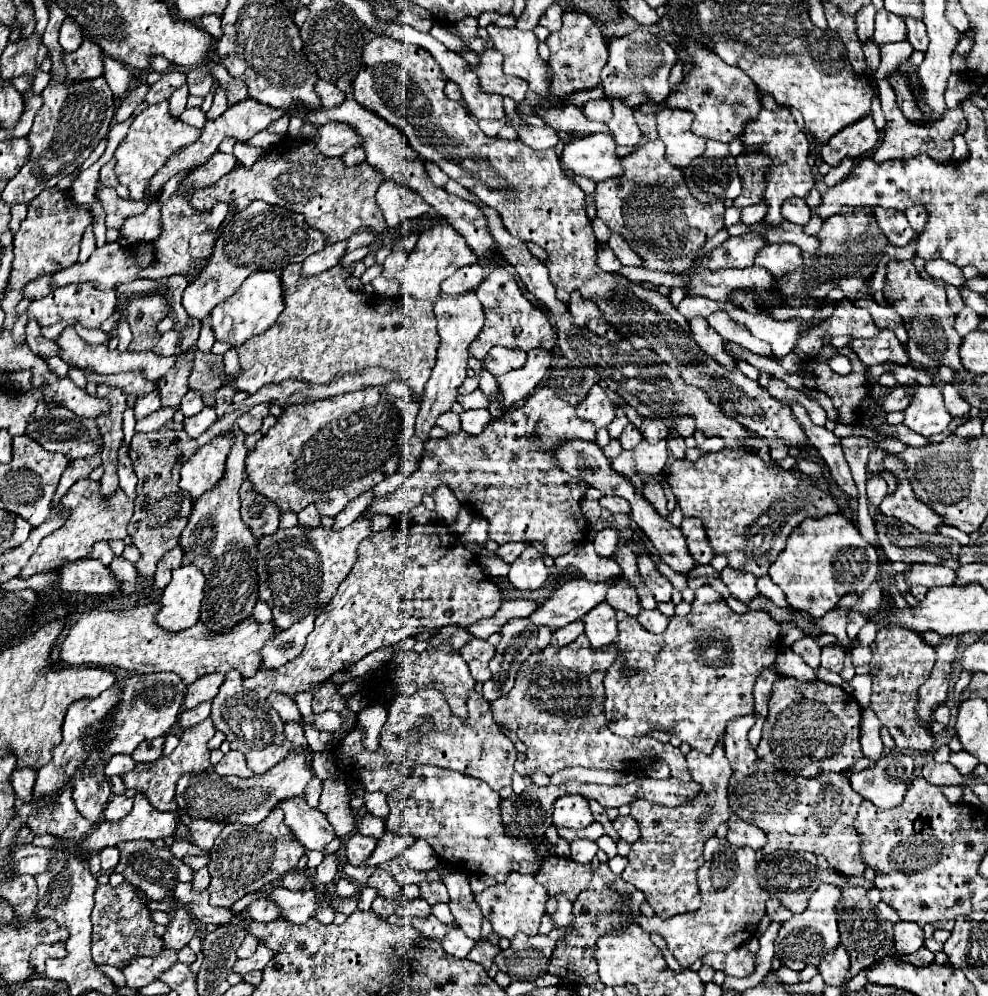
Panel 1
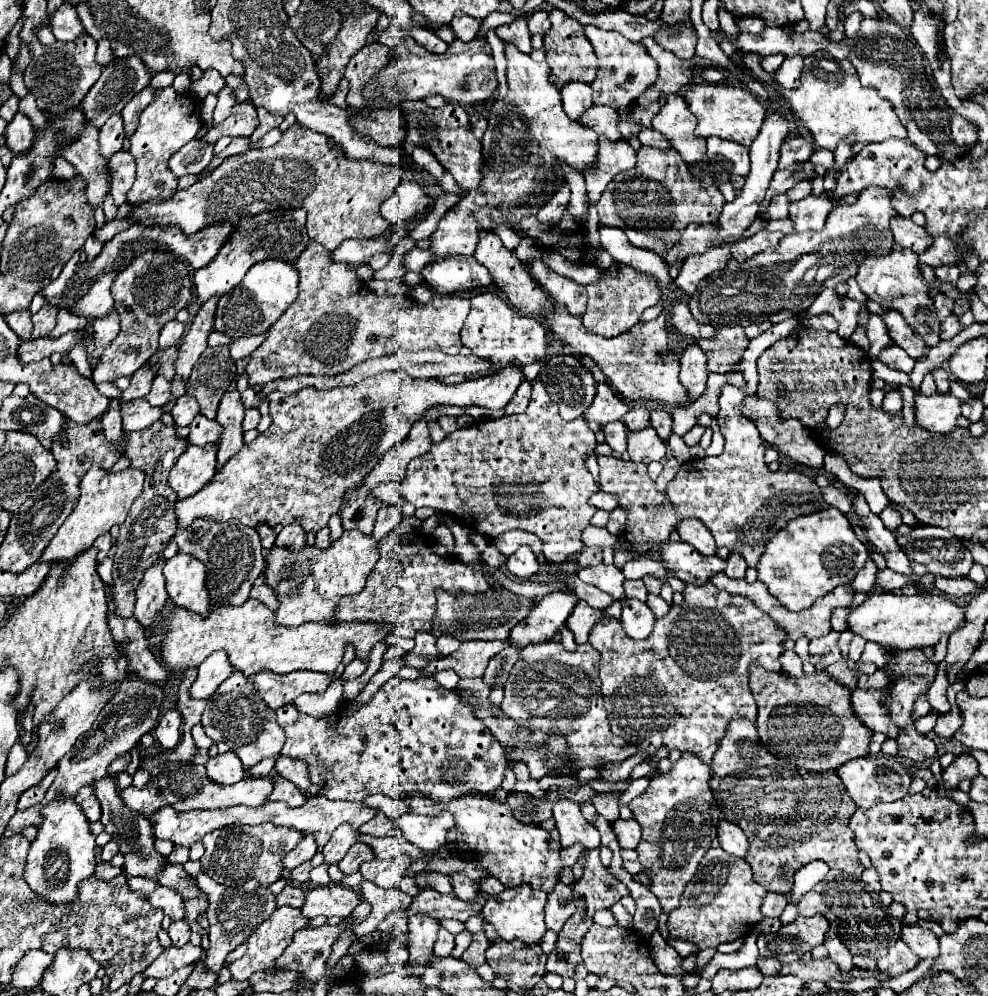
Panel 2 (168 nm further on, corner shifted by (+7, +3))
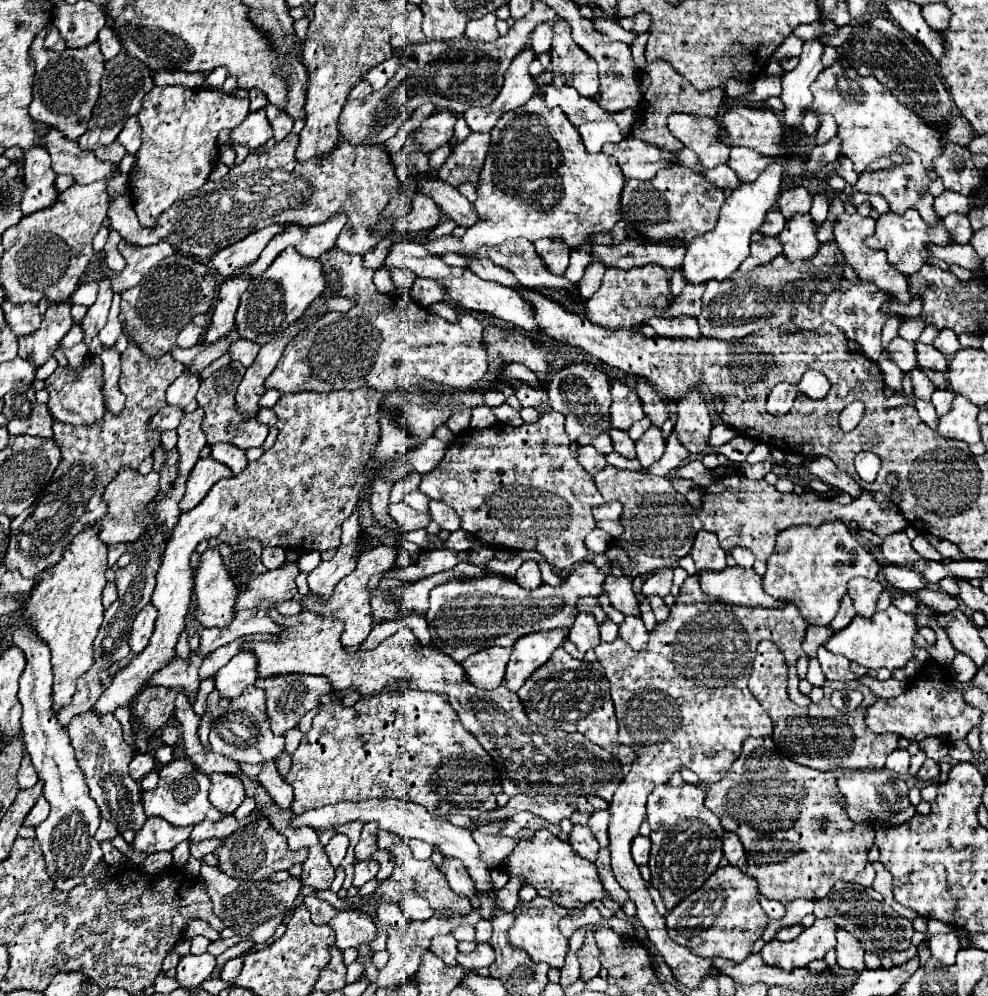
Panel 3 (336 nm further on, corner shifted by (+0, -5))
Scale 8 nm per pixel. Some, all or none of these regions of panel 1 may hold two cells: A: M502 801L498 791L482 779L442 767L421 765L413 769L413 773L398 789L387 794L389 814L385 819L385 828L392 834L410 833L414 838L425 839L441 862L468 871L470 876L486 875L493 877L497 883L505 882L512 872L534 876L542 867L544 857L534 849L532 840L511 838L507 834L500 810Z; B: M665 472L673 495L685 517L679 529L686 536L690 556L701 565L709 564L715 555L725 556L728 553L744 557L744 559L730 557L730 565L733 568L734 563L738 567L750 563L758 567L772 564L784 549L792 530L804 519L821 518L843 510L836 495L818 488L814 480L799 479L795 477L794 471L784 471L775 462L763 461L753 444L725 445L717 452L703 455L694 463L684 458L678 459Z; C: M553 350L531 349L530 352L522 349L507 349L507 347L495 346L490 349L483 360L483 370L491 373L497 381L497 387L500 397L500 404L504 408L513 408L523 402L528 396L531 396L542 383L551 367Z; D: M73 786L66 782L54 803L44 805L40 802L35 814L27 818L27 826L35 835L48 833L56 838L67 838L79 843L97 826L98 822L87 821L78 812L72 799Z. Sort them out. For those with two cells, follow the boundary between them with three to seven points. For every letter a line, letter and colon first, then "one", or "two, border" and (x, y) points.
A: one
B: two, border (685, 518), (693, 516), (702, 523), (714, 555)
C: two, border (527, 352), (526, 360), (517, 368), (504, 372), (495, 378)
D: one

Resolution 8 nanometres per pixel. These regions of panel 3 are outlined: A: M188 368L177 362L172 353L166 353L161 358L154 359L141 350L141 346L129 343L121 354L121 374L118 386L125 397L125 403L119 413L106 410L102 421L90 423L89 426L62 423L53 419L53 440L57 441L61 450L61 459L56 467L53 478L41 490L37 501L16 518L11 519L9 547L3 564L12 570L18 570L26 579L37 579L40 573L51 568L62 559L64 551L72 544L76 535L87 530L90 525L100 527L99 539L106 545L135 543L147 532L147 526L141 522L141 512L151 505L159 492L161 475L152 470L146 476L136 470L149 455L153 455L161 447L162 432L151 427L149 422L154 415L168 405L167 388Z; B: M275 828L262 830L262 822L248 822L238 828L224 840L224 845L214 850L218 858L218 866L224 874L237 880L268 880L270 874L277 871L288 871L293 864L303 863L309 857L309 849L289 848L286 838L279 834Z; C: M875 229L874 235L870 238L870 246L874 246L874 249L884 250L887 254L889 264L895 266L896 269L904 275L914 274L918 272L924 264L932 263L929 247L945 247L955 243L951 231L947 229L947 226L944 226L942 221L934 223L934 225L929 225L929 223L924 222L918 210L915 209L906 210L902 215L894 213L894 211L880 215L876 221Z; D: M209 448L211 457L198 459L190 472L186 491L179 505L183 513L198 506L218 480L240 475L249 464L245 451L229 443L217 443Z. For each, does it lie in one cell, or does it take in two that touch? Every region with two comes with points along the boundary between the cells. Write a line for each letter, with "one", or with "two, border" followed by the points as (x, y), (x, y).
A: two, border (135, 469), (125, 464), (105, 486), (102, 498), (106, 513), (95, 524)
B: one
C: one
D: two, border (210, 457), (223, 463), (233, 474)

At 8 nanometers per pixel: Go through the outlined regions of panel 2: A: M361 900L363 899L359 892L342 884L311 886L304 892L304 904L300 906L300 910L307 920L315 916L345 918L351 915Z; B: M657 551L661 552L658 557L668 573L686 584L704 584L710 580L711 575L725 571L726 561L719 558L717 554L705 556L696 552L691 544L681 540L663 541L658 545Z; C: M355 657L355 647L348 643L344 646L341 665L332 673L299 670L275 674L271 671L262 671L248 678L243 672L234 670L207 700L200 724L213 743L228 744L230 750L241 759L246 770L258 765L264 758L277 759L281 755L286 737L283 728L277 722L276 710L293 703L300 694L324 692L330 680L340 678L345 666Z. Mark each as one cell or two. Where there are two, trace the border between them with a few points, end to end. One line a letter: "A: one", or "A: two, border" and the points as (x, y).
A: one
B: one
C: two, border (249, 678), (251, 685), (258, 695), (275, 710)

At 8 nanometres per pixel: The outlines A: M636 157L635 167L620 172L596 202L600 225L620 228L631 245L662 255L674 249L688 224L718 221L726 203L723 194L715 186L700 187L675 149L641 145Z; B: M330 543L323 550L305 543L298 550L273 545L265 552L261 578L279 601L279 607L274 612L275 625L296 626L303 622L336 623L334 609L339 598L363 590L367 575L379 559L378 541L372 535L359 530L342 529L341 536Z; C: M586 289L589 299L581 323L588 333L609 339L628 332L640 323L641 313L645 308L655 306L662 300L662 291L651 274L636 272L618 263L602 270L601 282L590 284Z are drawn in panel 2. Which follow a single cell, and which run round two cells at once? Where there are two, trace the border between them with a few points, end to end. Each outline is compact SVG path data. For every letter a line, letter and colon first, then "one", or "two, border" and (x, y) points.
A: one
B: one
C: one

